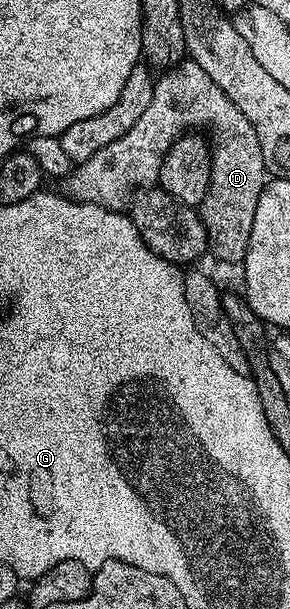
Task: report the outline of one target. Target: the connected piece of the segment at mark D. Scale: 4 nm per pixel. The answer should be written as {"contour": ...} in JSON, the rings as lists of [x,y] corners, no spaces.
{"contour":[[[189,58],[155,79],[152,103],[154,108],[194,108],[190,120],[198,120],[198,130],[209,128],[210,124],[210,189],[204,211],[208,248],[224,263],[241,265],[252,234],[252,218],[256,218],[256,202],[260,202],[262,188],[268,179],[268,165],[260,150],[260,138],[256,138],[256,130],[252,130],[252,122],[236,110],[224,90],[220,90],[196,61]]]}

